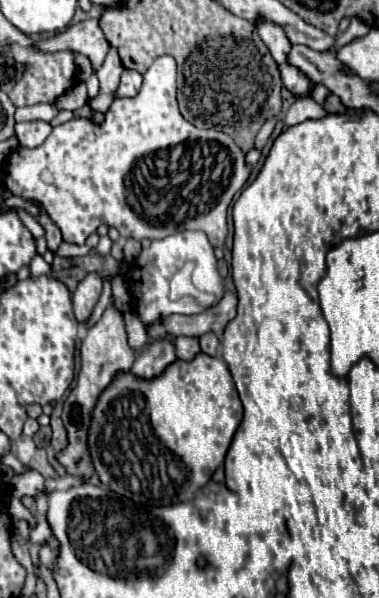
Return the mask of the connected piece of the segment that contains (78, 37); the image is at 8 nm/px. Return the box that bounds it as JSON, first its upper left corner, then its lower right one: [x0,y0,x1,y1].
[33,19,107,97]

